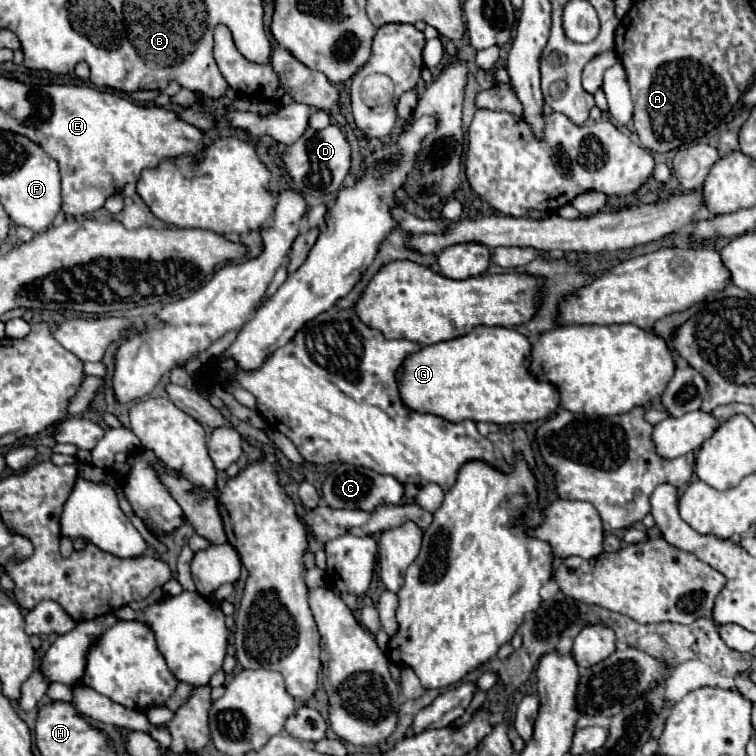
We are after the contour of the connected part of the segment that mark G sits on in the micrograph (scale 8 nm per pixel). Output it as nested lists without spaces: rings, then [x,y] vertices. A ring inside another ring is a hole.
[[[479,325],[463,337],[441,341],[409,355],[401,369],[399,391],[403,403],[409,409],[433,413],[453,423],[465,419],[485,421],[495,425],[531,423],[541,419],[545,421],[547,417],[553,417],[555,411],[559,409],[559,389],[551,383],[535,379],[529,373],[529,365],[531,365],[531,343],[525,335],[521,335],[517,329]]]

